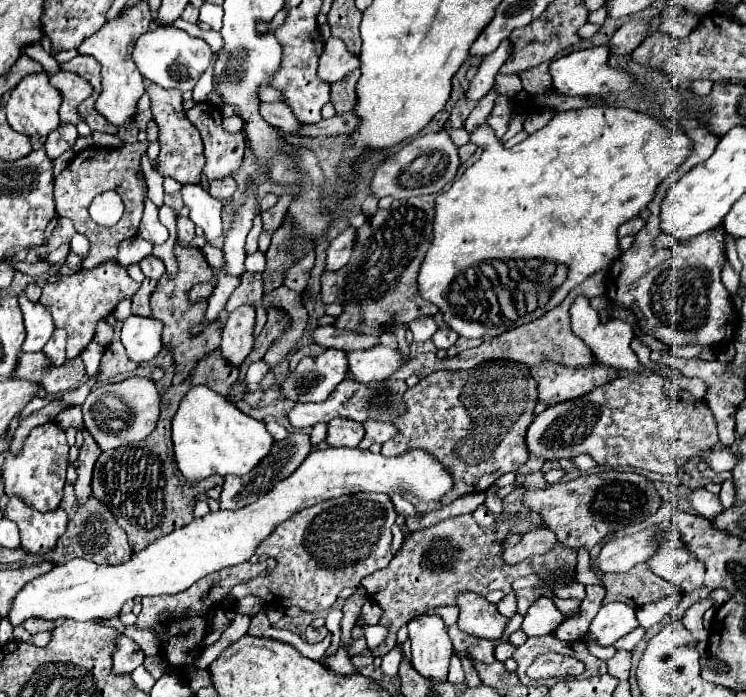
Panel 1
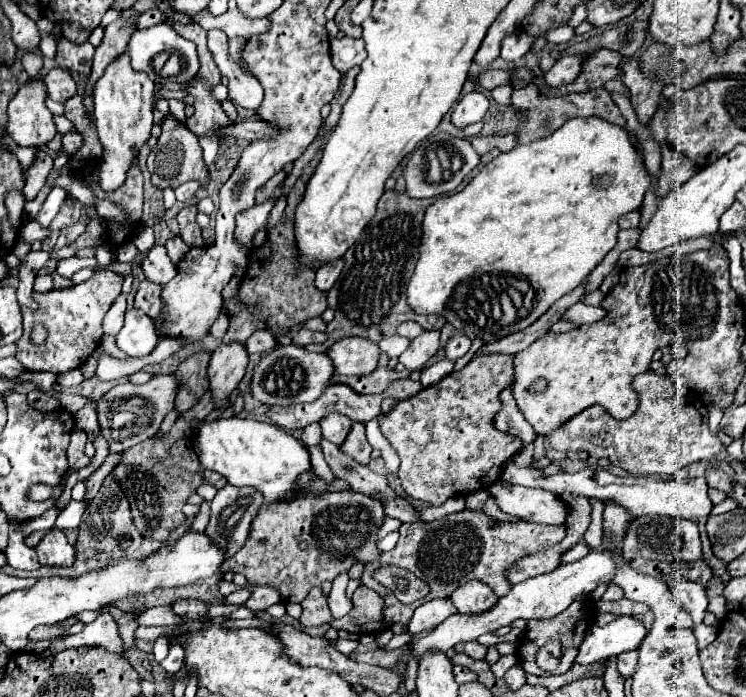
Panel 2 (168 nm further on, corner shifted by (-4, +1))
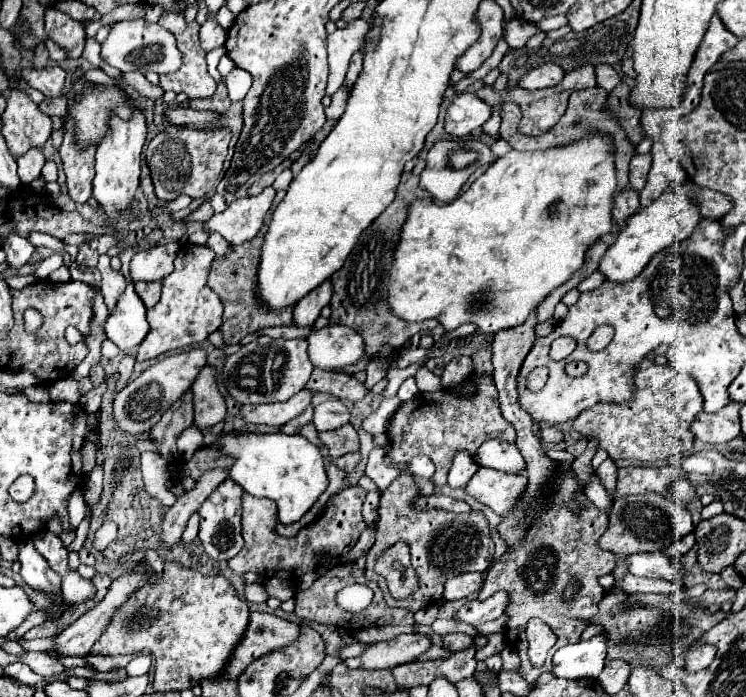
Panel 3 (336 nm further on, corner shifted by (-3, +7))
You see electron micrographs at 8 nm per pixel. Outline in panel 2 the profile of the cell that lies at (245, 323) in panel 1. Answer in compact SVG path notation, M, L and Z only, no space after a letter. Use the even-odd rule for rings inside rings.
M221 343L211 353L207 375L211 397L215 399L215 409L229 407L229 397L243 379L247 361L247 349L239 347L239 343Z

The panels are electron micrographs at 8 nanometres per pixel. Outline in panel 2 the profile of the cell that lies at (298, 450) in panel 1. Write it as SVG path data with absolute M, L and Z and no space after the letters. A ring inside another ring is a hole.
M225 485L223 489L217 491L215 499L211 501L211 515L209 515L209 525L207 525L207 537L221 549L225 551L225 559L233 557L247 539L247 531L251 527L251 517L255 517L255 511L263 503L263 495L255 491L253 487L231 487Z

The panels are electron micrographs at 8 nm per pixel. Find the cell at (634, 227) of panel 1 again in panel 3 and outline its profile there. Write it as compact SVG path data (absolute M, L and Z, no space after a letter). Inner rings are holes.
M624 189L624 191L620 191L618 197L616 197L616 205L614 205L612 217L614 217L618 223L622 223L622 221L626 221L628 217L632 217L638 209L640 209L638 193L632 191L632 189Z

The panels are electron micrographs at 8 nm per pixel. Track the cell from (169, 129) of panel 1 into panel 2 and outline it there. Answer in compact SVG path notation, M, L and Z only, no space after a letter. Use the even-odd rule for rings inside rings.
M167 115L165 117L165 123L161 125L161 137L157 139L157 145L153 147L153 151L149 153L149 159L147 159L147 169L151 173L151 183L157 187L157 189L177 189L179 185L195 179L201 183L201 187L207 187L209 183L209 167L205 165L203 161L203 151L199 147L199 141L197 141L197 135L191 133L187 127L179 125L175 121L173 115Z

